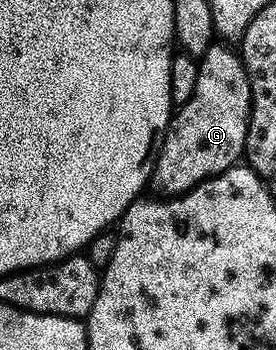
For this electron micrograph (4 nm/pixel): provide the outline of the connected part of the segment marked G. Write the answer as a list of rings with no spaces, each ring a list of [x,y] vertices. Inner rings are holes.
[[[213,43],[209,51],[198,58],[197,87],[193,87],[193,95],[189,95],[186,103],[174,110],[171,123],[167,126],[167,134],[163,137],[163,146],[159,149],[159,157],[155,161],[155,169],[151,173],[150,188],[156,189],[159,195],[178,195],[187,193],[203,181],[216,177],[229,167],[240,164],[244,156],[243,148],[249,131],[249,115],[251,114],[251,84],[243,66],[243,58],[227,45]]]

